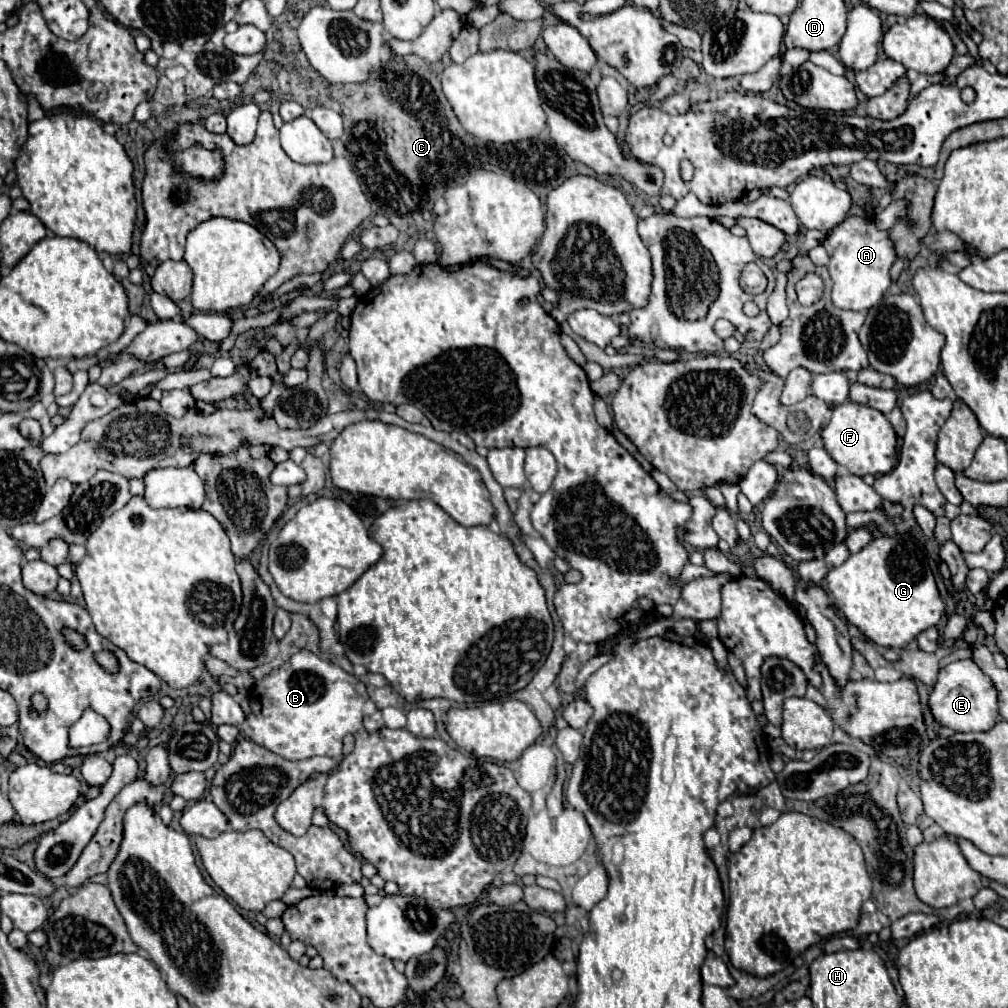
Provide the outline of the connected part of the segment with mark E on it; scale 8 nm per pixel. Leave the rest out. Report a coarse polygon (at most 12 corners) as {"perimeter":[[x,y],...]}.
{"perimeter":[[973,660],[941,668],[929,696],[935,720],[987,732],[997,692]]}

